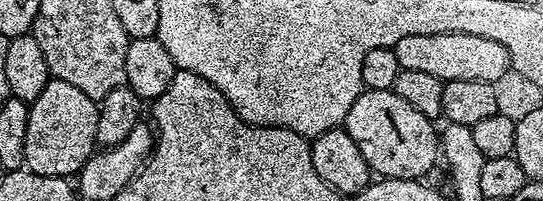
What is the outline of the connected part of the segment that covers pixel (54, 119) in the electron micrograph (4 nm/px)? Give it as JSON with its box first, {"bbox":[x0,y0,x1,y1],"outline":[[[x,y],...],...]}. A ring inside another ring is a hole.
{"bbox":[24,78,99,179],"outline":[[[51,78],[44,92],[40,92],[40,96],[36,96],[36,100],[29,103],[29,107],[28,136],[24,136],[25,169],[40,176],[56,176],[65,179],[77,175],[82,165],[96,150],[96,120],[99,103],[93,98],[84,96],[84,92],[80,92],[80,88],[75,88],[73,84],[64,84],[64,80]]]}

